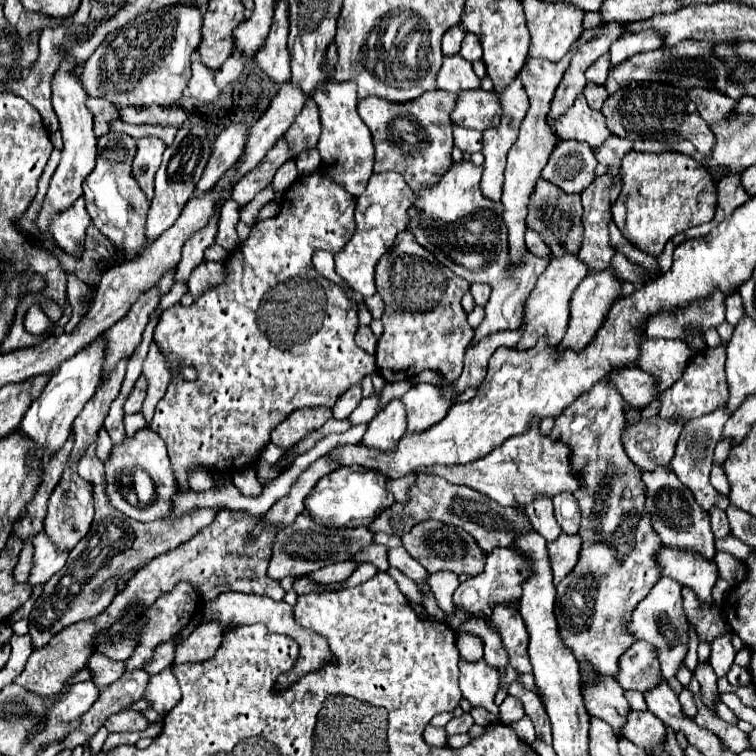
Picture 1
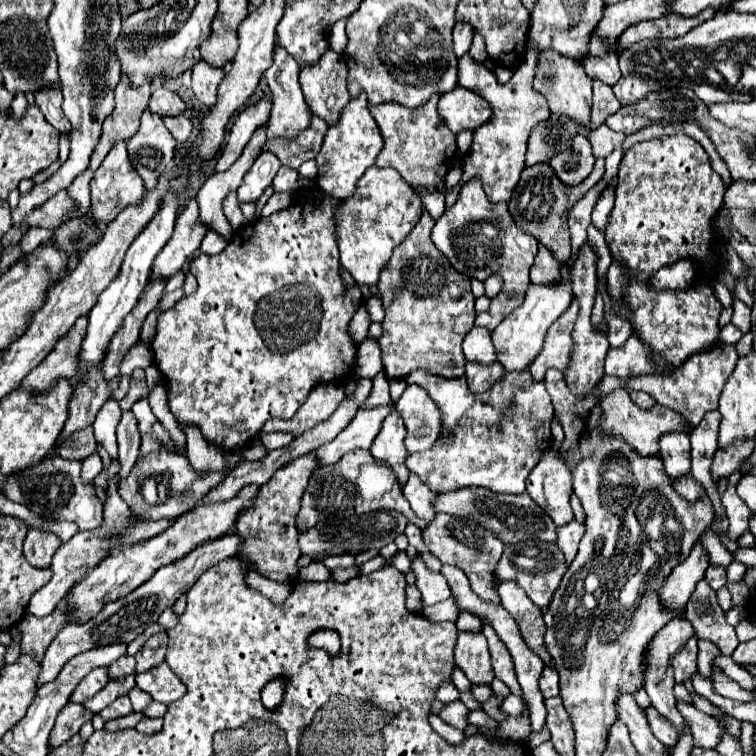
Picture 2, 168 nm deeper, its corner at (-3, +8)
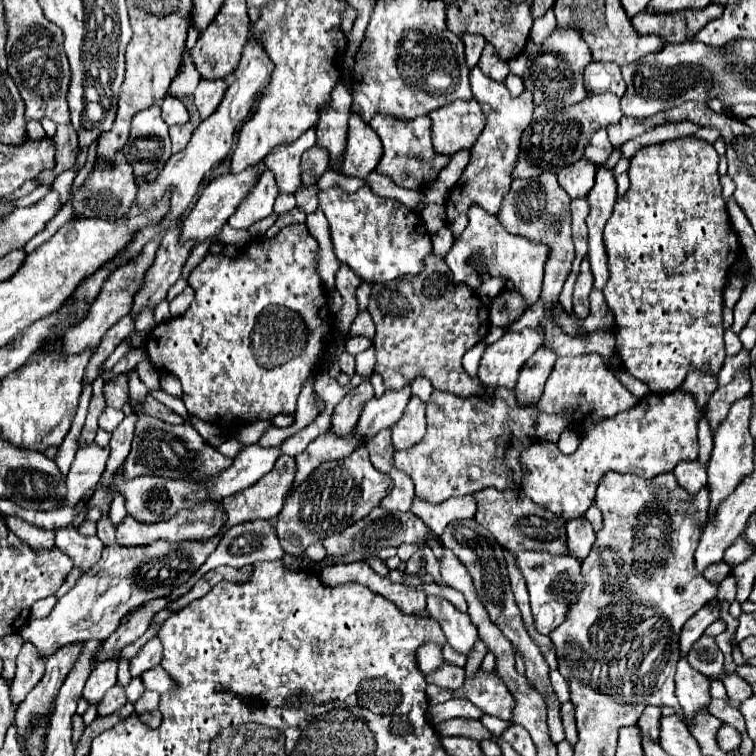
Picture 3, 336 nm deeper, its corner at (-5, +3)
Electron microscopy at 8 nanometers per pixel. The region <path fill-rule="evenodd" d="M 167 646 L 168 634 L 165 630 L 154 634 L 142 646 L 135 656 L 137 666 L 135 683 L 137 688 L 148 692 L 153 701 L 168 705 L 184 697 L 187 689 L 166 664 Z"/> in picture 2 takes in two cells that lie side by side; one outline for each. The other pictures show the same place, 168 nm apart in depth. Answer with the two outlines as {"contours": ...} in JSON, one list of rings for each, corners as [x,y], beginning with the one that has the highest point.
{"contours":[[[[167,631],[154,634],[135,656],[137,673],[146,672],[165,662],[168,646]]],[[[165,662],[146,672],[135,673],[136,687],[152,696],[153,701],[172,704],[184,697],[187,689]]]]}

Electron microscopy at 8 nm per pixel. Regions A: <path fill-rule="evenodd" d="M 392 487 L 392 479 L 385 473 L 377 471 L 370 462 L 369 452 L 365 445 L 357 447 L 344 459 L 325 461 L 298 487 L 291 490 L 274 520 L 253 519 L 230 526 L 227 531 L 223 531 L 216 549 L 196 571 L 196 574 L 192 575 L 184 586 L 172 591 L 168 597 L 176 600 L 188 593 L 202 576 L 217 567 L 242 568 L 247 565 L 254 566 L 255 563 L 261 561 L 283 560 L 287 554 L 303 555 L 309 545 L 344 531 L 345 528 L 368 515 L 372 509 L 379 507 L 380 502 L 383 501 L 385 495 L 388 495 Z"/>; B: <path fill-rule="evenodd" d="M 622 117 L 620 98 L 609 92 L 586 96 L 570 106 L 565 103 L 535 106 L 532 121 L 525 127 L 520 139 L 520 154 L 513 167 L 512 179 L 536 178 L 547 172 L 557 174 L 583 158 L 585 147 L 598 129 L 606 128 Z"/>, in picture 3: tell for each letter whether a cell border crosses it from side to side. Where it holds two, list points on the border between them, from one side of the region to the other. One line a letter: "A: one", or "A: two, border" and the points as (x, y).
A: two, border (274, 520), (273, 525), (276, 538), (281, 548), (287, 553)
B: one

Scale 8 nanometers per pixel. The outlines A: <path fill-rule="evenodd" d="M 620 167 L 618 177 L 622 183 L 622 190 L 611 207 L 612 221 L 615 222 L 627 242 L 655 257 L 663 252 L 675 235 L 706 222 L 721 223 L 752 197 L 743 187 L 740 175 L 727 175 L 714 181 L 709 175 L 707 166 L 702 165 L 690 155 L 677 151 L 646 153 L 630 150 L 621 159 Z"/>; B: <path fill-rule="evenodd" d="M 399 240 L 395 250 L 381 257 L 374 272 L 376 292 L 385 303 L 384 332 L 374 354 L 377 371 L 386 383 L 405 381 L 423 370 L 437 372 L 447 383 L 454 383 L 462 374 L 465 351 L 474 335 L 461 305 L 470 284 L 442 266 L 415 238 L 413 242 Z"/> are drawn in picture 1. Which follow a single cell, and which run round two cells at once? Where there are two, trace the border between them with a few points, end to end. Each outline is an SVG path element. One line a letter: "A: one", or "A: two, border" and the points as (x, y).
A: two, border (716, 181), (715, 202), (713, 223)
B: one

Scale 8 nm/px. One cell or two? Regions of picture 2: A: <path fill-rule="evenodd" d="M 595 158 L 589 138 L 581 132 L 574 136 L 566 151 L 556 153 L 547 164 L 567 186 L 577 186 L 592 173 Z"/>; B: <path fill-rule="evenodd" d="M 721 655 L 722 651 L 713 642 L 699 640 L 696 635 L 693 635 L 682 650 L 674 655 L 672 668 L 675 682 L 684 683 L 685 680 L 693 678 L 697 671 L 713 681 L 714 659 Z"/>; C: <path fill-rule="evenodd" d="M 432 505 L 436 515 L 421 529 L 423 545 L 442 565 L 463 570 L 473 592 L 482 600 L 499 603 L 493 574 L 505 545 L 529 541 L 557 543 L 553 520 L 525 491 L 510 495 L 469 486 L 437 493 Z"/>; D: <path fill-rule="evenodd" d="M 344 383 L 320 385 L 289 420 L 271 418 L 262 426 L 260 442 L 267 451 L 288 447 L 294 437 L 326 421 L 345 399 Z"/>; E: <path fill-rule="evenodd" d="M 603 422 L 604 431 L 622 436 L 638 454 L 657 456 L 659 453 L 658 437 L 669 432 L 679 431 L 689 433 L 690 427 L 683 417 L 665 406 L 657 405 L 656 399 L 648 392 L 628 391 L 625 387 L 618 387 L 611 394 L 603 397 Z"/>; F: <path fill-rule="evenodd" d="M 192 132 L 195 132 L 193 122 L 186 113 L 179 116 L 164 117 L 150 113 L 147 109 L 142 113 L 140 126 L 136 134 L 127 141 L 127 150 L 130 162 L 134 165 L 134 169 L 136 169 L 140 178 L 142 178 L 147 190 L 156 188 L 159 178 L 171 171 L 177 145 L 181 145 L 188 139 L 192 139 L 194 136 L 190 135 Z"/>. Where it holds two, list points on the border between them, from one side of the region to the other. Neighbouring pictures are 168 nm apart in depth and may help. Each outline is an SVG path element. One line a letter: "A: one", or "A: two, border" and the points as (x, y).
A: one
B: two, border (699, 640), (696, 643), (697, 670)
C: two, border (436, 513), (446, 512), (459, 516), (470, 516), (488, 529), (504, 545)
D: two, border (261, 433), (281, 431), (294, 436)
E: two, border (630, 391), (631, 398), (640, 407), (650, 409), (656, 405)
F: two, border (161, 117), (163, 126), (177, 144)

